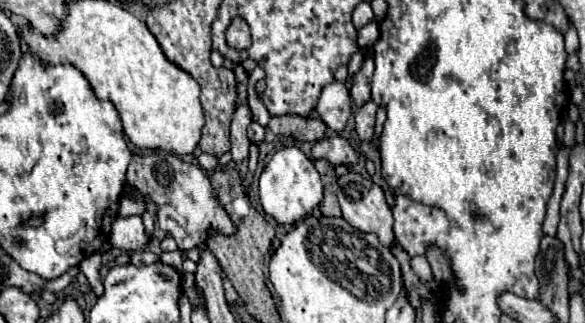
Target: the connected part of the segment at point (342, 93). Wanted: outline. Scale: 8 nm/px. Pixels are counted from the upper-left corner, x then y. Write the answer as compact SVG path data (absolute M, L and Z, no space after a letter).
M334 80L332 84L322 88L316 112L326 122L328 128L340 132L340 130L344 130L344 126L352 114L350 104L352 104L352 100L350 100L350 92L348 92L346 84Z

